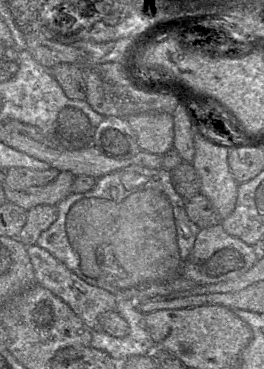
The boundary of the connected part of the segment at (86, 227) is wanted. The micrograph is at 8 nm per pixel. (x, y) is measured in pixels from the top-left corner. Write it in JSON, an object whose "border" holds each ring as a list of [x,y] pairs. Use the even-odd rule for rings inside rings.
{"border":[[[130,165],[100,177],[93,189],[71,193],[61,200],[56,205],[57,219],[40,234],[35,245],[47,250],[86,283],[103,288],[116,297],[120,297],[116,288],[99,281],[102,274],[100,261],[109,258],[109,253],[135,279],[135,283],[169,282],[172,291],[186,291],[197,285],[181,276],[181,266],[192,251],[201,228],[187,216],[184,202],[185,198],[174,189],[170,171]]]}

